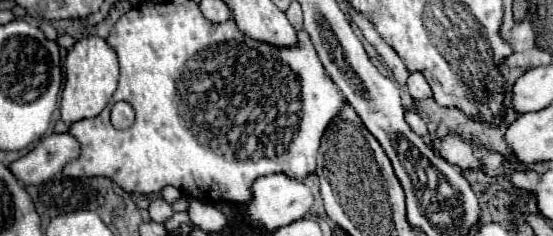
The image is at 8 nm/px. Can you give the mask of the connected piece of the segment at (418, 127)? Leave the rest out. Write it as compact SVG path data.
M405 112L405 120L407 120L407 124L411 126L411 130L413 130L415 134L425 136L425 122L423 122L419 116L415 116L415 114L411 114L411 112Z

